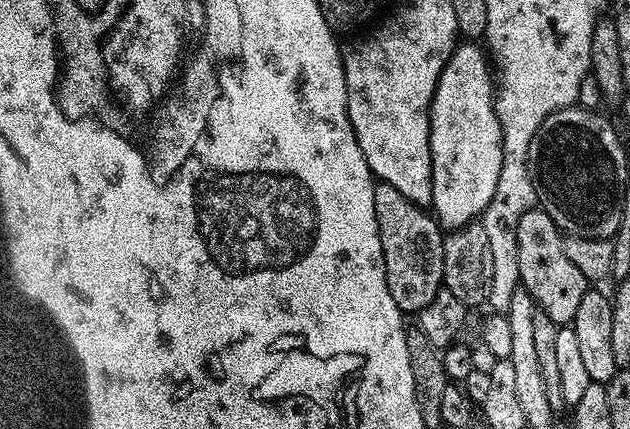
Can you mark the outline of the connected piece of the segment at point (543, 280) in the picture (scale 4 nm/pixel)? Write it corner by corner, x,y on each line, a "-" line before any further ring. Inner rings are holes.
542,208
525,212
517,224
517,256
522,289
530,294
536,307
560,327
574,323
577,307
589,289
589,279
569,261
569,256
565,256
563,240
559,225

